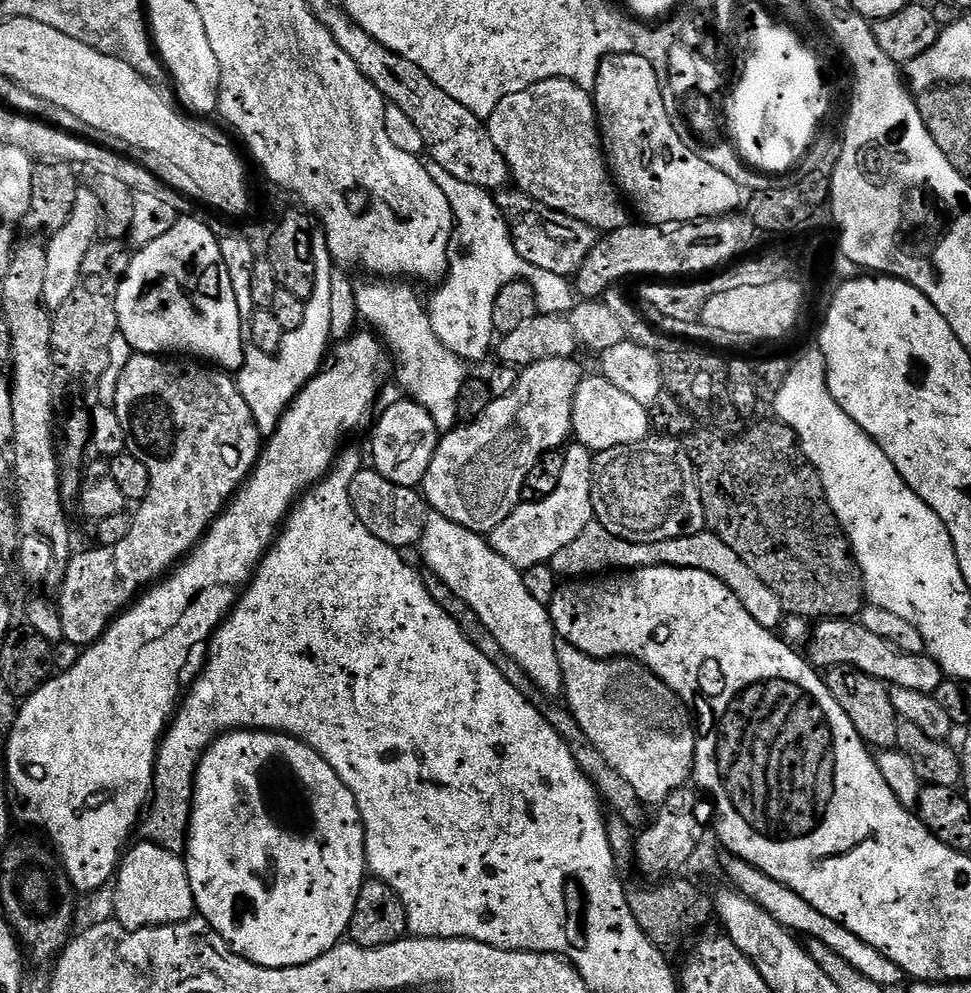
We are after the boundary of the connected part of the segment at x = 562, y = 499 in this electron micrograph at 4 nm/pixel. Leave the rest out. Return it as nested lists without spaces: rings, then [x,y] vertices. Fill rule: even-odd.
[[[576,442],[564,452],[562,478],[558,490],[545,500],[521,502],[490,534],[492,548],[521,570],[552,561],[554,554],[569,542],[574,542],[586,526],[593,523],[592,477],[594,456],[583,444]],[[573,447],[573,448],[572,448]],[[572,448],[572,449],[571,449]]]

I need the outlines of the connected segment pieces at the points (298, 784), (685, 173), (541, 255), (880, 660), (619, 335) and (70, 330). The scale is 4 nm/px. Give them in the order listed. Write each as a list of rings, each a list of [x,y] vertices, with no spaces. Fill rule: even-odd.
[[[229,730],[212,741],[204,751],[200,765],[196,767],[196,784],[192,787],[192,813],[188,818],[188,842],[182,853],[186,874],[190,880],[190,890],[194,894],[196,912],[225,940],[242,958],[258,966],[285,968],[302,966],[314,962],[345,939],[350,922],[354,918],[354,902],[358,902],[360,887],[366,879],[364,858],[364,823],[360,821],[360,811],[354,794],[334,774],[334,770],[310,746],[306,746],[297,736],[287,736],[284,732],[263,730]]]
[[[633,51],[604,57],[598,70],[594,99],[602,147],[612,178],[630,204],[632,199],[631,207],[636,207],[649,225],[675,226],[694,220],[710,220],[735,213],[739,209],[736,207],[740,204],[742,189],[730,182],[726,174],[718,174],[714,166],[702,162],[702,158],[698,158],[696,148],[688,145],[689,141],[680,136],[678,130],[674,130],[674,122],[670,122],[670,117],[666,115],[666,105],[662,103],[658,74],[654,74],[654,66],[650,66],[646,58]]]
[[[497,191],[494,197],[498,207],[504,211],[514,250],[518,250],[520,257],[538,270],[569,278],[575,277],[582,262],[586,262],[590,250],[594,250],[598,239],[596,229],[586,226],[586,222],[578,222],[578,218],[570,218],[570,214],[550,210],[550,206],[530,198],[525,192],[508,191]]]
[[[825,618],[819,621],[811,629],[806,641],[807,648],[807,659],[817,670],[850,666],[854,670],[862,670],[862,674],[870,674],[870,678],[880,680],[892,688],[918,690],[918,694],[927,696],[935,696],[938,686],[942,686],[946,678],[932,656],[906,654],[898,650],[898,646],[890,646],[886,638],[878,638],[878,634],[866,630],[866,626],[852,618]]]
[[[580,302],[565,319],[562,316],[537,316],[531,322],[515,328],[510,334],[500,336],[494,352],[500,355],[499,363],[521,370],[529,368],[534,360],[548,360],[551,356],[562,358],[568,356],[568,324],[572,332],[595,354],[601,354],[611,347],[618,347],[626,340],[622,322],[602,302]],[[500,344],[500,345],[499,345]]]
[[[100,238],[86,250],[78,286],[74,286],[70,298],[52,316],[52,361],[63,379],[65,376],[76,384],[88,384],[92,376],[103,377],[110,361],[110,342],[120,330],[116,309],[118,290],[132,258],[133,253],[124,240]]]

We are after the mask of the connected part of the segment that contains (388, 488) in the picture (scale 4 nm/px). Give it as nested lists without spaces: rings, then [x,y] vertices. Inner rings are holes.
[[[364,466],[350,483],[350,502],[353,503],[354,514],[358,514],[362,526],[366,526],[374,538],[386,542],[386,546],[405,550],[411,544],[412,547],[419,545],[430,509],[417,489],[394,486],[390,478],[382,478],[382,474]]]

